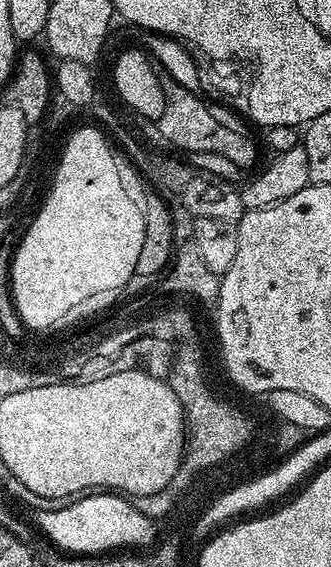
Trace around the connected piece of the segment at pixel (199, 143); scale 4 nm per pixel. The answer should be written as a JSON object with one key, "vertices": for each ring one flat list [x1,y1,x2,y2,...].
{"vertices":[[160,59,152,60,152,72,156,75,160,87,164,87,164,115,160,115,160,119,156,122,156,129,168,144,183,149,183,154,186,155,196,152,212,152,215,155,222,155,243,171,255,168,254,160,258,157,258,149,248,134,237,133,236,130,221,125,217,115,192,90,185,89,166,70,165,63]]}

